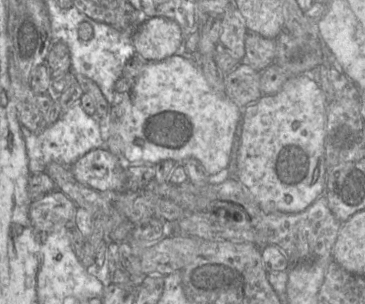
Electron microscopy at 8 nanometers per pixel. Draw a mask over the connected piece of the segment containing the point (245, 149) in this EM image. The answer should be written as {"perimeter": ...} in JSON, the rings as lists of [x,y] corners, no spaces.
{"perimeter":[[[309,74],[291,76],[282,88],[272,95],[262,95],[242,111],[241,136],[237,153],[236,179],[245,185],[256,201],[265,211],[280,211],[284,213],[298,213],[309,207],[319,196],[325,193],[327,169],[325,166],[325,127],[327,118],[327,101],[320,85]]]}

